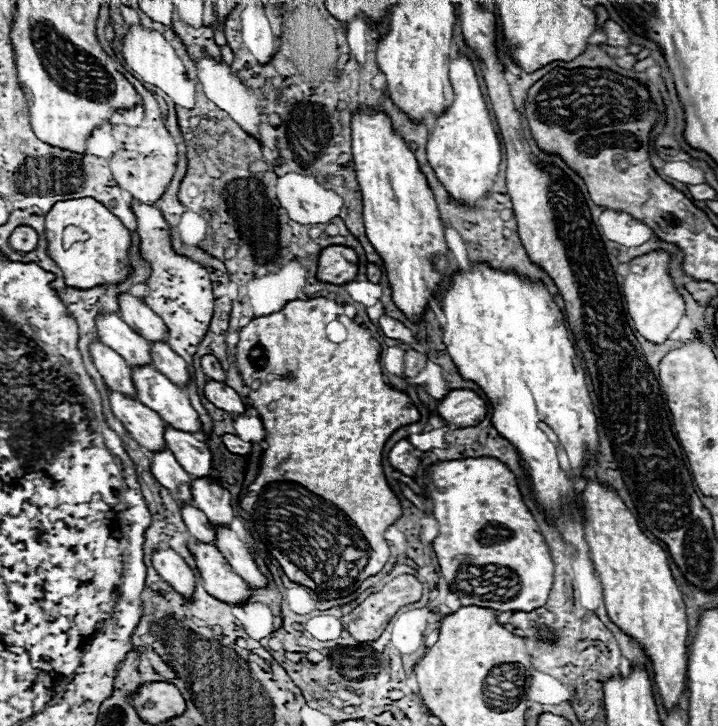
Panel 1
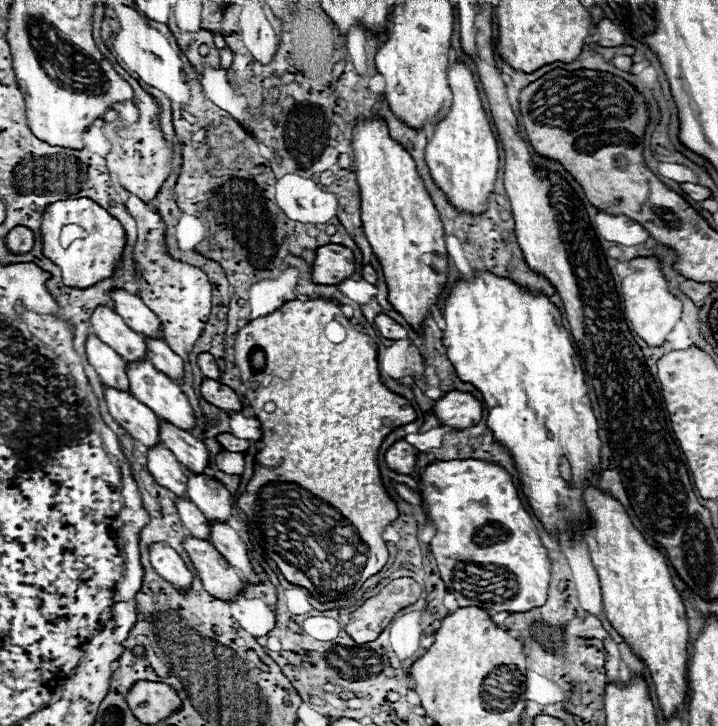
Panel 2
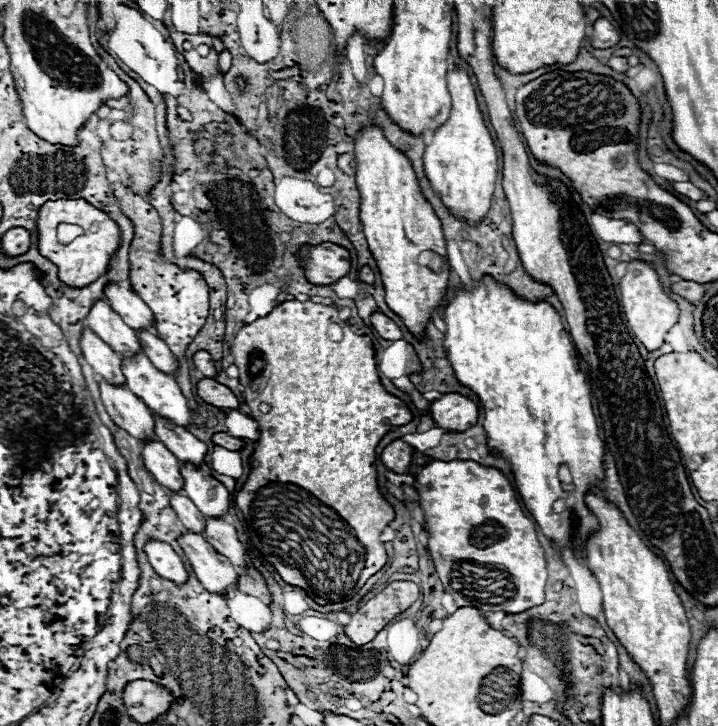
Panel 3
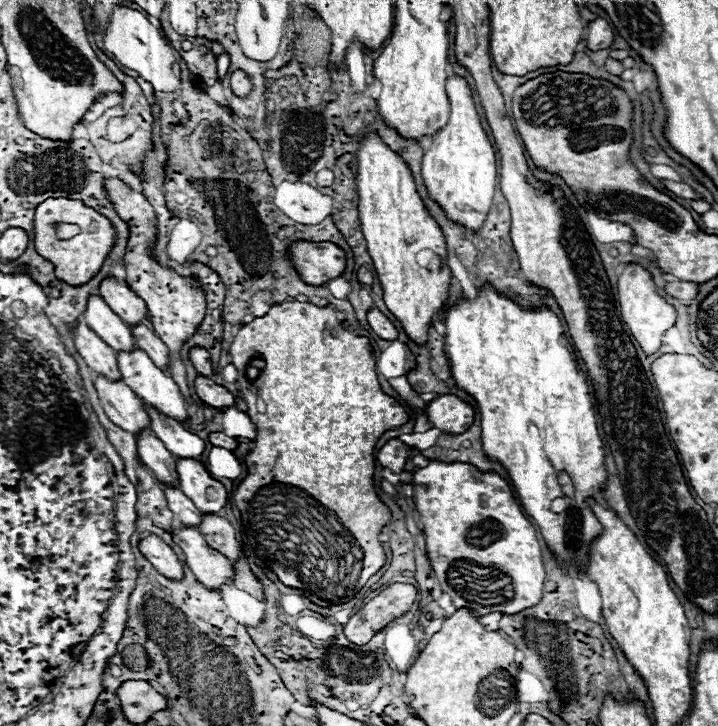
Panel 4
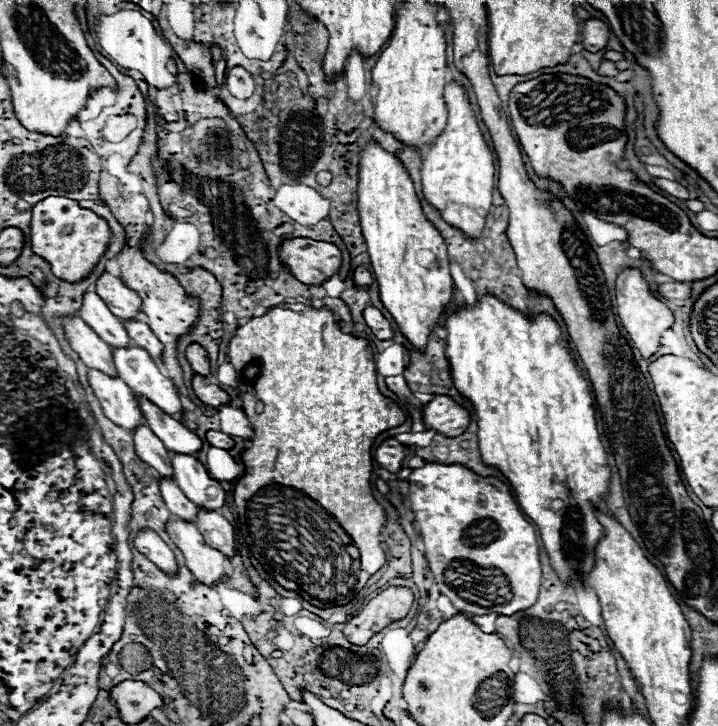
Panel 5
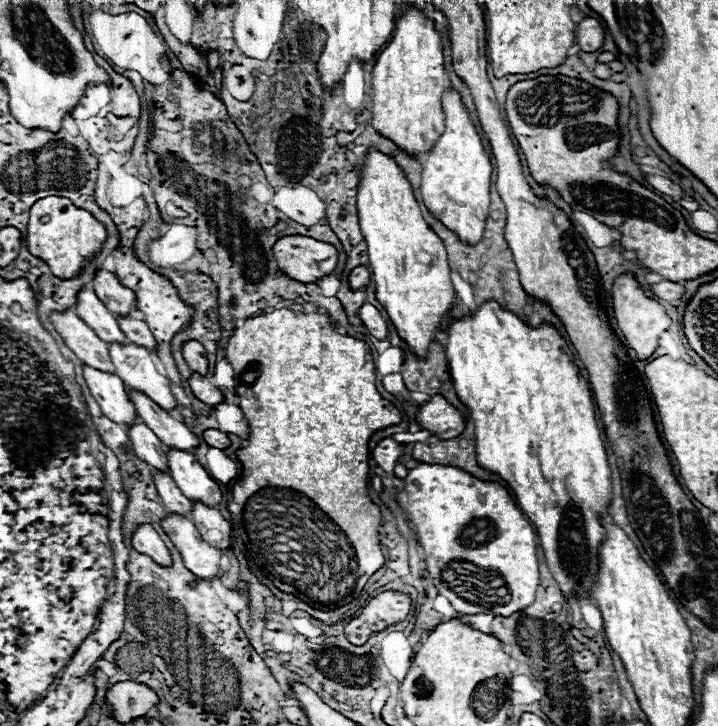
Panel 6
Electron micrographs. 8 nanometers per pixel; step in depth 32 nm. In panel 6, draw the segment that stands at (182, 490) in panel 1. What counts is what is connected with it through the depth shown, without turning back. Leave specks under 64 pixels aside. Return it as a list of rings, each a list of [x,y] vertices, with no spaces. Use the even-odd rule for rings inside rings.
[[[136,424],[128,430],[130,438],[132,438],[132,448],[134,448],[134,454],[144,460],[146,464],[150,464],[152,468],[164,472],[164,474],[170,474],[170,468],[168,468],[168,456],[166,456],[166,450],[162,446],[162,442],[158,440],[158,436],[146,426],[146,424]]]

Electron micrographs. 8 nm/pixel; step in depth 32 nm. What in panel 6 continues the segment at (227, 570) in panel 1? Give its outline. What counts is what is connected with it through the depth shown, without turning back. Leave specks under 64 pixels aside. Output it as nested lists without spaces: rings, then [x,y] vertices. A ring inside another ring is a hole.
[[[172,514],[164,520],[162,528],[172,540],[172,544],[178,548],[184,564],[194,576],[208,582],[216,578],[216,574],[220,572],[220,552],[202,540],[200,532],[188,518]]]

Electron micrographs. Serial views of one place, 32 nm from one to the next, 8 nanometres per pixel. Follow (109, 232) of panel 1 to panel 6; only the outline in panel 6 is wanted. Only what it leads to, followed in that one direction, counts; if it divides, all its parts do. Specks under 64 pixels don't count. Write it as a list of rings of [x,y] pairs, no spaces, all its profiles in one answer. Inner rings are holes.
[[[46,196],[30,208],[28,234],[26,244],[30,254],[44,258],[48,262],[52,274],[58,278],[76,278],[90,264],[92,256],[96,256],[102,244],[108,238],[108,230],[102,222],[98,222],[88,210],[74,206],[72,200],[60,196]]]

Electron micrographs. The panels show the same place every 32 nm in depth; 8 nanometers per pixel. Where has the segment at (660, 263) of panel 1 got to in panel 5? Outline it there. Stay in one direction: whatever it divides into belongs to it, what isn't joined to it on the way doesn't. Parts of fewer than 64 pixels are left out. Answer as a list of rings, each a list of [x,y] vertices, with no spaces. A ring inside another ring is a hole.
[[[624,268],[620,272],[615,283],[615,301],[613,303],[616,314],[618,314],[618,320],[620,317],[622,326],[628,332],[630,342],[636,348],[640,348],[644,358],[652,356],[660,348],[662,332],[674,324],[672,310],[660,300],[656,290],[646,282],[646,276],[638,268]]]

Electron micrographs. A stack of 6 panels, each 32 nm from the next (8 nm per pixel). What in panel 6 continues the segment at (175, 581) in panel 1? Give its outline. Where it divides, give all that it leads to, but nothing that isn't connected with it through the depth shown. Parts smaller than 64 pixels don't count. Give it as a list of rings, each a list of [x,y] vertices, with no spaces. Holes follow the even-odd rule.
[[[140,526],[132,536],[132,546],[140,554],[146,554],[148,558],[152,558],[156,564],[172,566],[172,554],[152,526]]]

